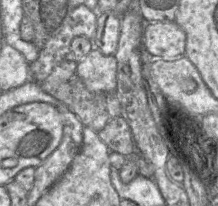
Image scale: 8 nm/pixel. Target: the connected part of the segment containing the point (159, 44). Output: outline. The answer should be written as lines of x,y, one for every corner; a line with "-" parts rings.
146,22
142,45
152,56
184,56
186,33
175,22

